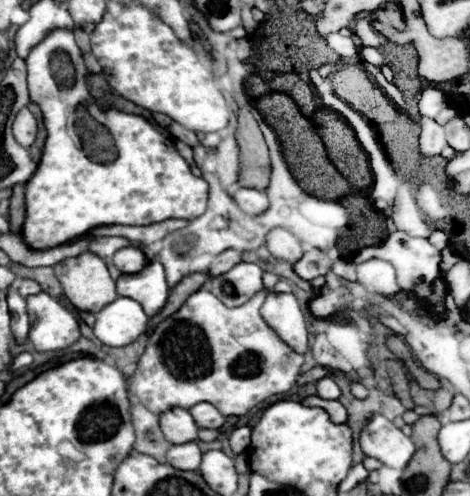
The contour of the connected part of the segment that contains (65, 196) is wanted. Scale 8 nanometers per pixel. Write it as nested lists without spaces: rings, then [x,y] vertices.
[[[52,29],[26,57],[26,67],[28,67],[28,91],[30,91],[30,101],[34,101],[44,117],[44,125],[48,131],[48,137],[44,141],[42,147],[42,163],[38,163],[36,173],[30,177],[30,181],[26,183],[26,217],[24,217],[24,225],[22,225],[22,239],[30,249],[36,251],[44,251],[44,249],[52,249],[58,245],[64,245],[72,239],[78,239],[86,233],[90,233],[94,227],[100,225],[152,225],[164,219],[196,219],[206,211],[206,201],[208,201],[208,183],[202,177],[194,177],[188,163],[180,157],[180,153],[176,151],[174,139],[162,131],[158,131],[150,121],[146,121],[140,115],[130,115],[124,113],[120,109],[100,109],[96,105],[96,99],[90,93],[90,85],[88,85],[88,69],[84,65],[84,57],[82,51],[74,39],[74,33],[70,29]]]

